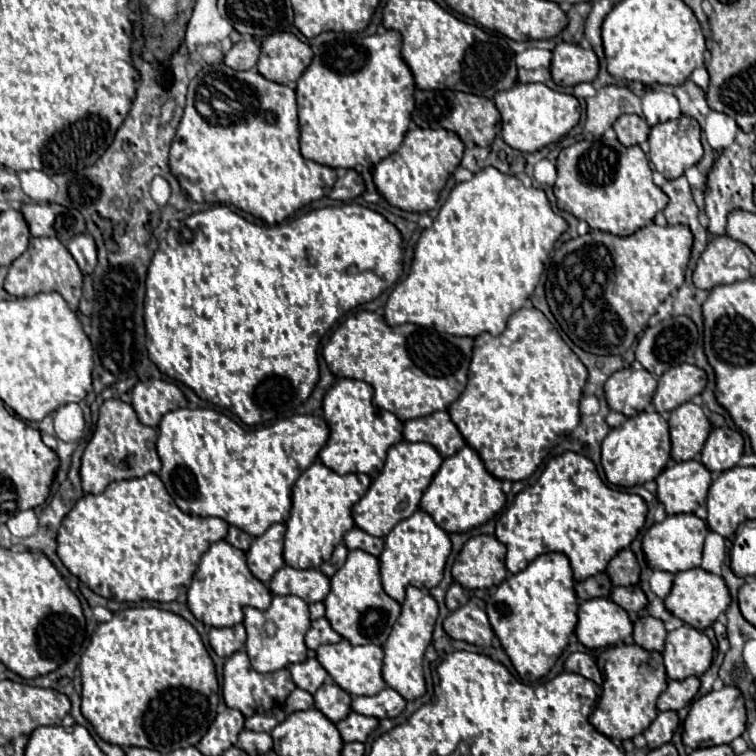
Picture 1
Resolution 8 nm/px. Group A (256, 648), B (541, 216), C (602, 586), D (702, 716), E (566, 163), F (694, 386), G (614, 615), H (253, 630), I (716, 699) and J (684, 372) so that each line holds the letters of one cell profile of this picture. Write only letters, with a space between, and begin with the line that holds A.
A H
B
C
D I
E
F J
G

